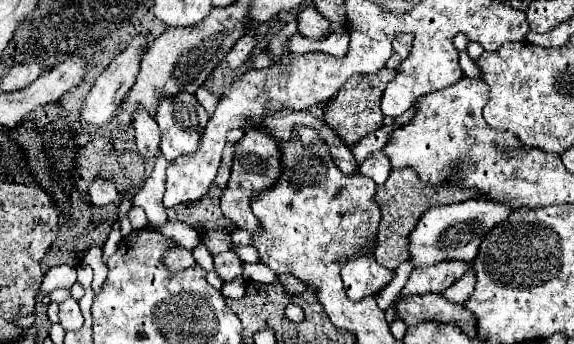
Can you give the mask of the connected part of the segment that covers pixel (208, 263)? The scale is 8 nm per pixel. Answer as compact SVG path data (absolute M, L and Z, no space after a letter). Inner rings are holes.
M200 244L196 250L194 250L194 258L196 258L196 262L206 270L206 272L210 272L210 270L214 270L214 264L212 264L212 256L208 254L208 250L206 250L206 246L204 244Z

